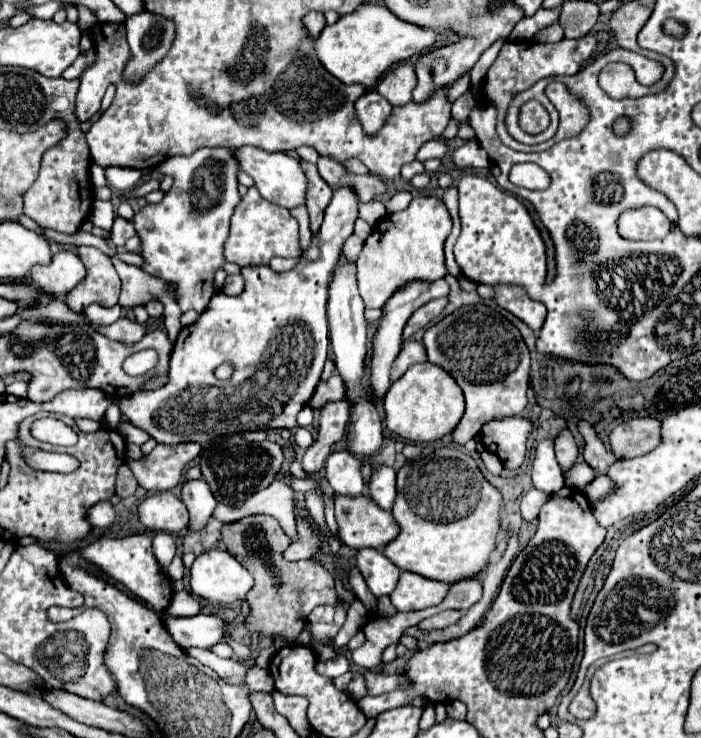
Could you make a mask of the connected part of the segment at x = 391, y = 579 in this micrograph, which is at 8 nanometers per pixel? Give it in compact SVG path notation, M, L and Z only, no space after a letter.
M371 548L357 552L357 568L363 574L369 590L377 598L389 596L395 590L401 574L401 570L393 562L389 562L389 558Z

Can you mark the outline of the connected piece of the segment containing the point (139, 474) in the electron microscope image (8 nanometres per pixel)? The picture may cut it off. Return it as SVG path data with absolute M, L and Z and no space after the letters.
M157 444L149 456L129 460L127 466L147 492L171 490L181 482L185 466L189 466L201 454L201 444Z

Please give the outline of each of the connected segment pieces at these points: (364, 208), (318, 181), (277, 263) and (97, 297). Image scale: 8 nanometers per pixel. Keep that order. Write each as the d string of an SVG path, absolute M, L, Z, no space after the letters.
M381 200L361 204L361 208L359 208L359 218L365 220L367 224L371 224L371 226L379 224L385 216L387 216L387 210L385 210L385 206L383 206Z
M301 162L303 164L303 170L309 178L309 186L307 186L307 210L309 210L309 216L311 216L311 232L313 236L319 232L321 228L321 222L323 222L323 212L327 208L327 204L331 202L331 196L333 196L333 190L331 186L327 186L327 182L323 182L323 178L319 176L317 172L317 166L315 164L309 164L309 162Z
M273 258L269 262L269 268L275 272L287 272L287 270L295 268L297 262L299 262L299 258Z
M79 246L77 252L87 268L87 276L63 298L63 302L73 312L83 312L93 302L101 304L103 308L113 308L119 302L121 292L121 280L115 272L113 260L97 248Z

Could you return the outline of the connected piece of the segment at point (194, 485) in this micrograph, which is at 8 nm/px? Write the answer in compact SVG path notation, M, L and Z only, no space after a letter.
M187 480L183 484L181 500L189 510L189 530L199 532L207 526L217 500L213 498L205 480Z

